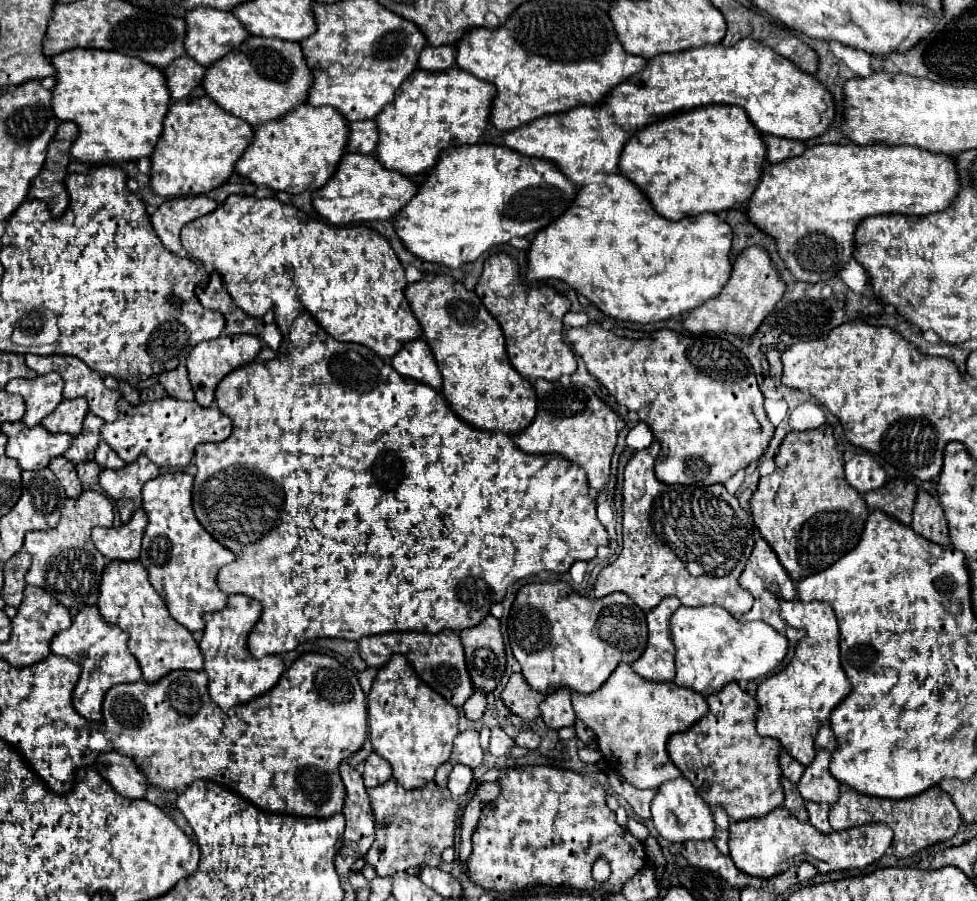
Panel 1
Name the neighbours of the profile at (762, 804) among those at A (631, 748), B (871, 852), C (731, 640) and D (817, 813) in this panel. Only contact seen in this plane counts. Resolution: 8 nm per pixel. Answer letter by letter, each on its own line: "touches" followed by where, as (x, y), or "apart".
A: touches (683, 731)
B: touches (756, 817)
C: touches (722, 688)
D: apart

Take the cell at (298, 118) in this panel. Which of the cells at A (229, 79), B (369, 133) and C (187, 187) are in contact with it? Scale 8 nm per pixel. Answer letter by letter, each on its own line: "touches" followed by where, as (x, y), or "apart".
A: touches (280, 117)
B: touches (347, 135)
C: touches (244, 150)

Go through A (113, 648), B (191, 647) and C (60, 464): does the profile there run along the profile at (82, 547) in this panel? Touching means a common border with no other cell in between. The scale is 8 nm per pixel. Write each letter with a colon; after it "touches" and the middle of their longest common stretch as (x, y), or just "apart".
A: touches (86, 605)
B: touches (100, 583)
C: touches (76, 498)

